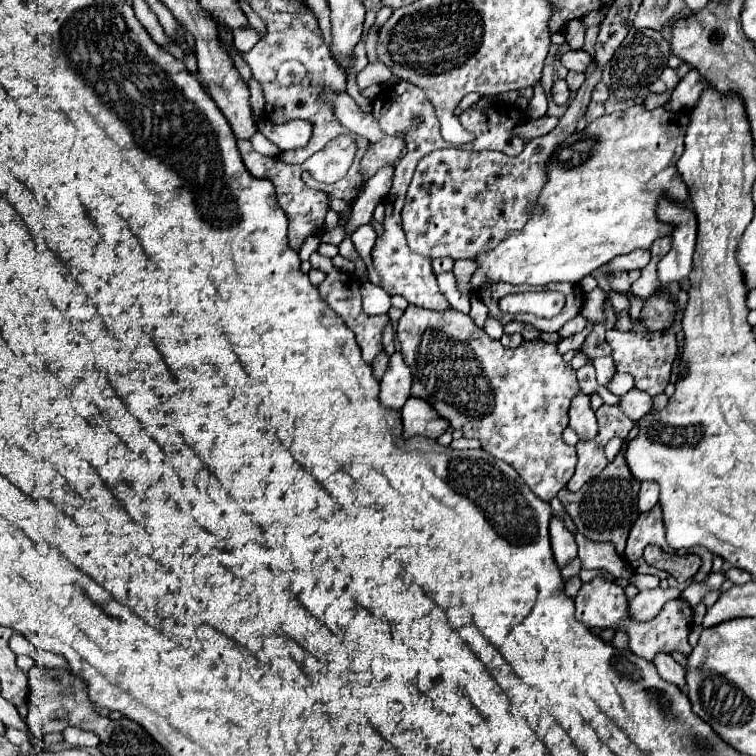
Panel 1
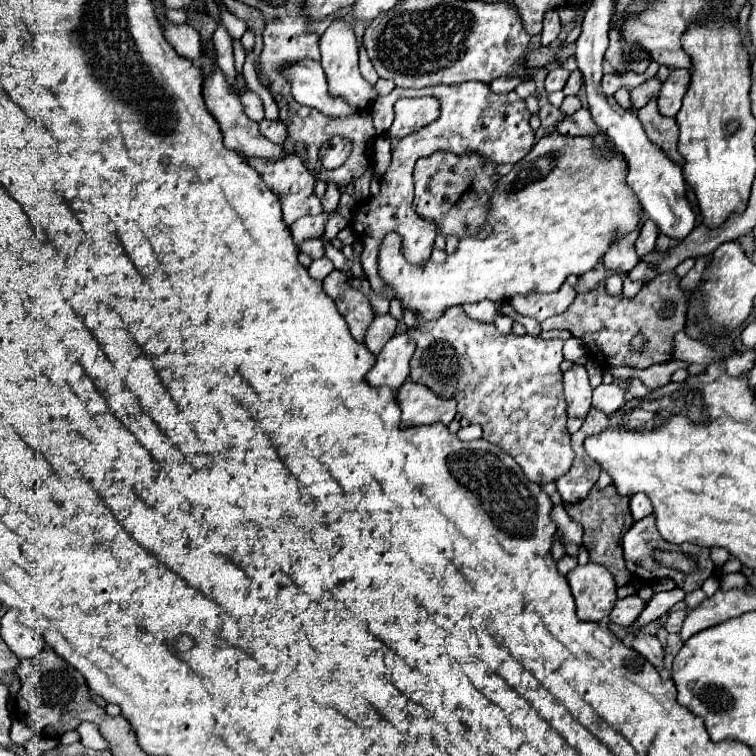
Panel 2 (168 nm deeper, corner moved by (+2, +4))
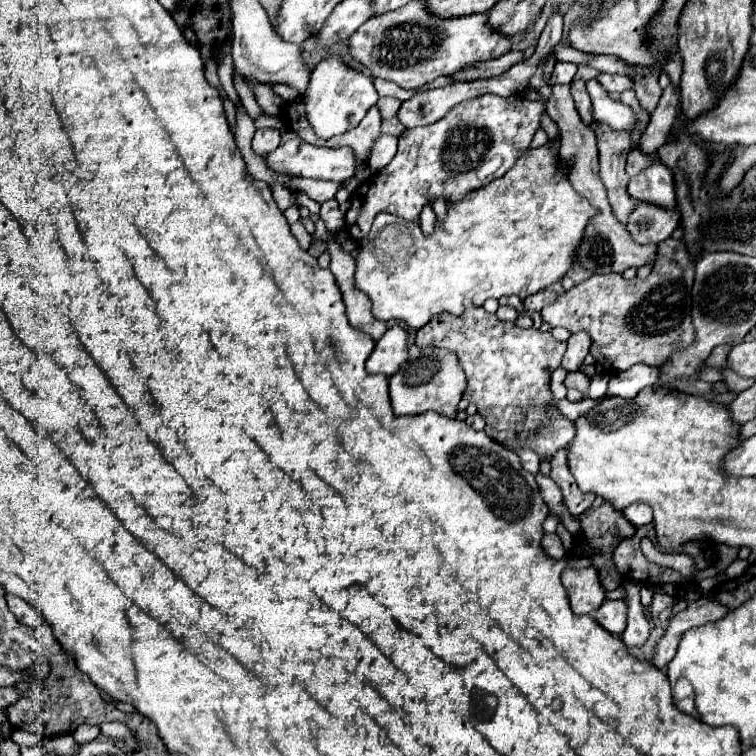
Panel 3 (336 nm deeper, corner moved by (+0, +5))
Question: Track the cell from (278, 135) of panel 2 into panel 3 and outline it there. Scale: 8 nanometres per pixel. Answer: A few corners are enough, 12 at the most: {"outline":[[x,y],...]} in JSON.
{"outline":[[257,130],[251,148],[265,158],[281,142],[277,130]]}

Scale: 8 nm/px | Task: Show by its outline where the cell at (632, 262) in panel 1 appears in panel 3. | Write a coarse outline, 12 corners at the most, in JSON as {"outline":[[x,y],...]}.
{"outline":[[645,200],[629,214],[637,244],[659,244],[677,230],[679,210]]}

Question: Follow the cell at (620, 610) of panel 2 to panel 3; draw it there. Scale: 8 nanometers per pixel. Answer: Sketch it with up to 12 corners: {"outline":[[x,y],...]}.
{"outline":[[603,600],[593,620],[619,636],[625,630],[625,602]]}

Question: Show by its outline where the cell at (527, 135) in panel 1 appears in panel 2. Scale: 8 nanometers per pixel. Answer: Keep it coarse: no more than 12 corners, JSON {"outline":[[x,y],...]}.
{"outline":[[579,109],[557,123],[563,135],[593,135],[605,141],[589,109]]}

